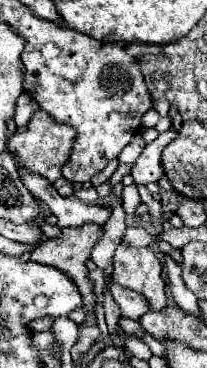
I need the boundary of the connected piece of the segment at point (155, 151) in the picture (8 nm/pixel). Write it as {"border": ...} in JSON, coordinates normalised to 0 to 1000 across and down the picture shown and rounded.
{"border":[[[841,353],[783,359],[744,386],[705,391],[686,418],[667,424],[667,435],[638,451],[638,484],[657,500],[715,500],[715,495],[763,495],[792,473],[783,462],[783,408],[821,391],[821,380],[850,375]]]}

